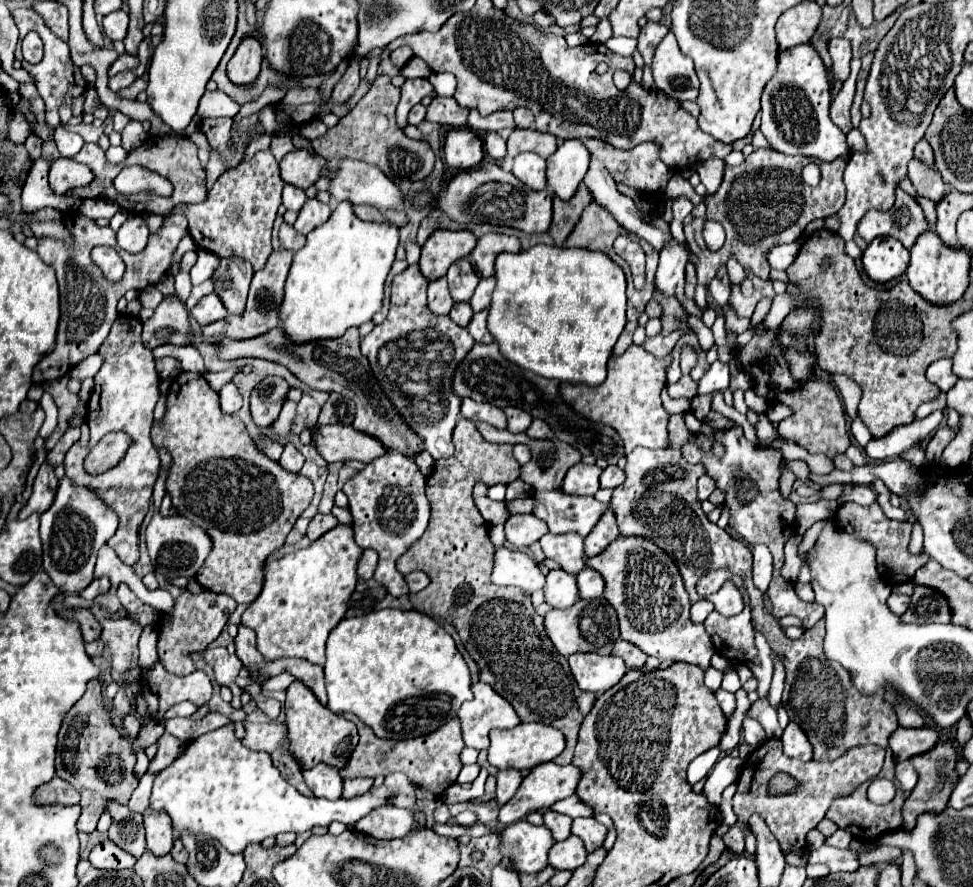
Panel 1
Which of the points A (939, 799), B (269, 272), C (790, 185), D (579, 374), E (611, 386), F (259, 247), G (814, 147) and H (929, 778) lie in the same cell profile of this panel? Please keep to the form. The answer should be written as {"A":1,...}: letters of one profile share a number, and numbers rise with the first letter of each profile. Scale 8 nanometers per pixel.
{"A":1,"B":2,"C":3,"D":4,"E":5,"F":6,"G":7,"H":1}

